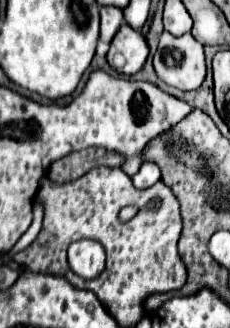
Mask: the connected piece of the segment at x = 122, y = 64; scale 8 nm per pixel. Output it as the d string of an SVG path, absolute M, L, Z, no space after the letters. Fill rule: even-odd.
M122 24L118 34L114 36L114 42L110 44L108 52L108 64L126 76L136 74L142 70L146 58L150 54L150 46L142 34L138 34L128 24Z

